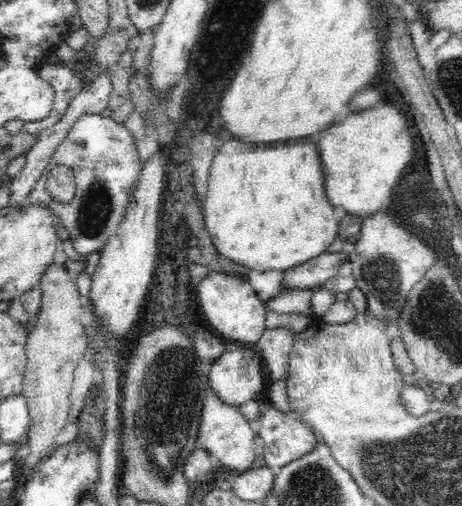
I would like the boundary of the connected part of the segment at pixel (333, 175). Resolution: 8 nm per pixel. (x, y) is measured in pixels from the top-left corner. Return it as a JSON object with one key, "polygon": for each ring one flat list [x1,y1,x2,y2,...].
{"polygon":[[379,103,377,107,351,112,339,125,318,133,316,140,329,202,363,219,385,209,397,183,409,174,417,157,411,123,397,103]]}

